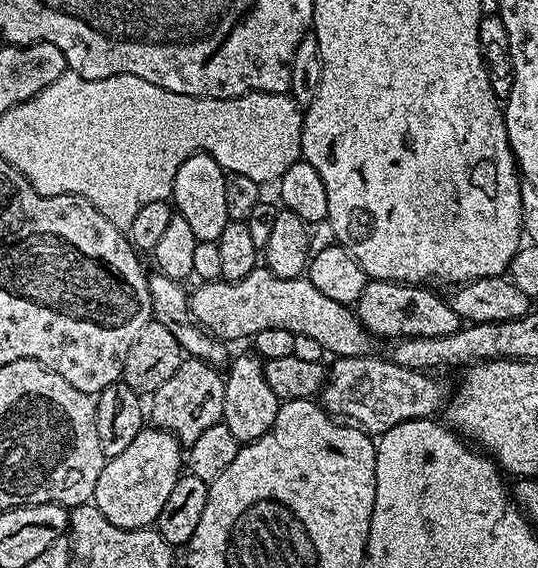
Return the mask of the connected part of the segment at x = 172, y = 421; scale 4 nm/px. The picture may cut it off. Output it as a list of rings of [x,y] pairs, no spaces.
[[[184,358],[183,363],[150,396],[149,419],[160,431],[168,431],[179,440],[180,444],[190,445],[205,433],[211,425],[220,423],[223,417],[223,406],[225,405],[225,389],[227,388],[224,376],[212,367],[210,363],[200,359]]]

